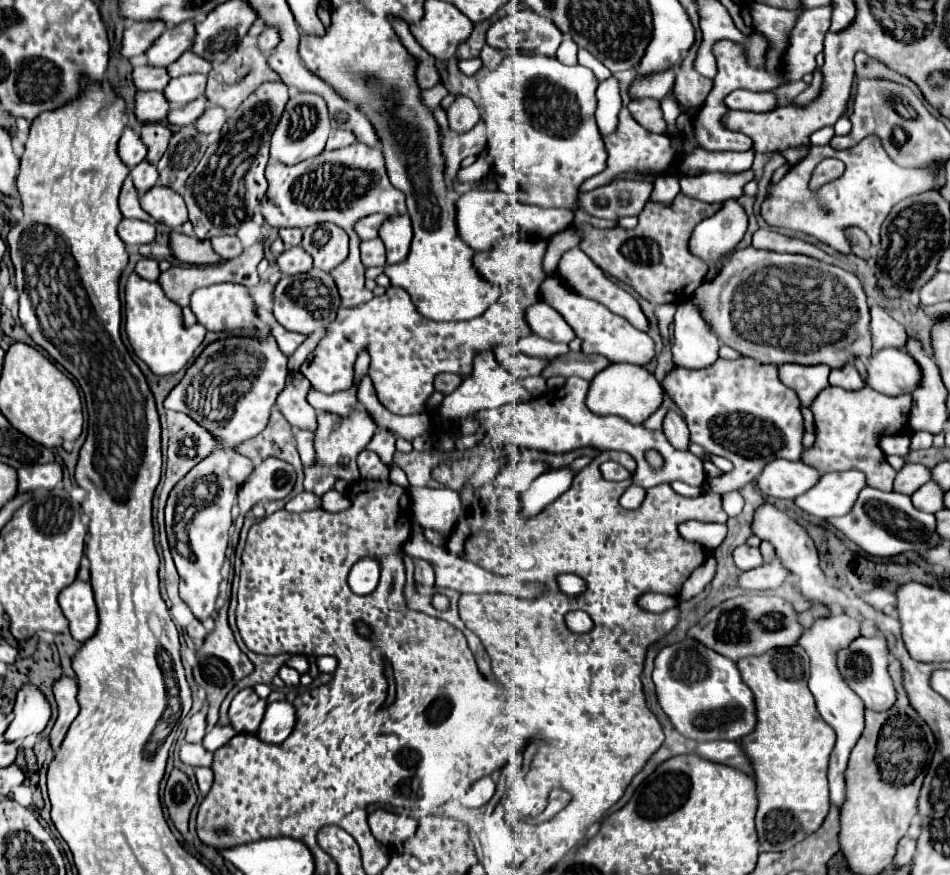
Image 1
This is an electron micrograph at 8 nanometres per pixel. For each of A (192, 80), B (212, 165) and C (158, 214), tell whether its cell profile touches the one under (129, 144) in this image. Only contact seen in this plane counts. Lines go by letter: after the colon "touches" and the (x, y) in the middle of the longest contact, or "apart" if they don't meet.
A: apart
B: apart
C: apart

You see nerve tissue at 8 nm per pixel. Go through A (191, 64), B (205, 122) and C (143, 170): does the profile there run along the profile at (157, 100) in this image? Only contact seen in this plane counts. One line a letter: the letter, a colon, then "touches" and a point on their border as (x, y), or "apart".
A: apart
B: apart
C: apart

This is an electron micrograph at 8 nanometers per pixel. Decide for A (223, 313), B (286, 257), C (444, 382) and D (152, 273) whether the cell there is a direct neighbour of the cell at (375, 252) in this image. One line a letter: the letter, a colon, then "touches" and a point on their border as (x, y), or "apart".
A: apart
B: apart
C: apart
D: apart

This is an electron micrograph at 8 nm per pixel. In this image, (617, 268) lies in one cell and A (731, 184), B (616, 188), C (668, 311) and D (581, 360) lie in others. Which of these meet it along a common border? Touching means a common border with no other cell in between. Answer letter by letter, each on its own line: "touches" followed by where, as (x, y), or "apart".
A: touches (699, 198)
B: touches (643, 208)
C: touches (665, 303)
D: apart

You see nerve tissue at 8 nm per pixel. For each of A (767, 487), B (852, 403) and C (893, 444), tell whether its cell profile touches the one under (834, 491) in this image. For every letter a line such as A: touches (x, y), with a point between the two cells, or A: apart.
A: touches (808, 490)
B: touches (849, 470)
C: apart

